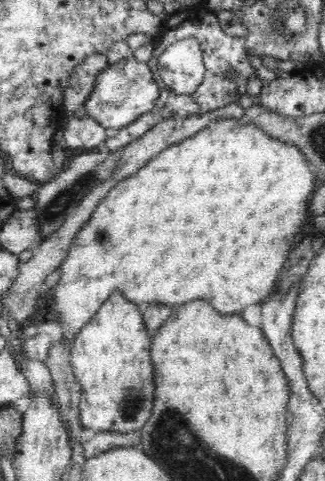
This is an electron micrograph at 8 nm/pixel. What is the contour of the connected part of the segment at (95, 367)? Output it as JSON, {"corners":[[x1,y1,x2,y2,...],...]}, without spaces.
{"corners":[[119,290,111,292,97,313,73,337,71,367,79,382,80,422,95,433,129,433,141,429,153,409,155,401,155,365,151,357,153,334,165,323,175,307,171,304,150,303,137,305]]}

